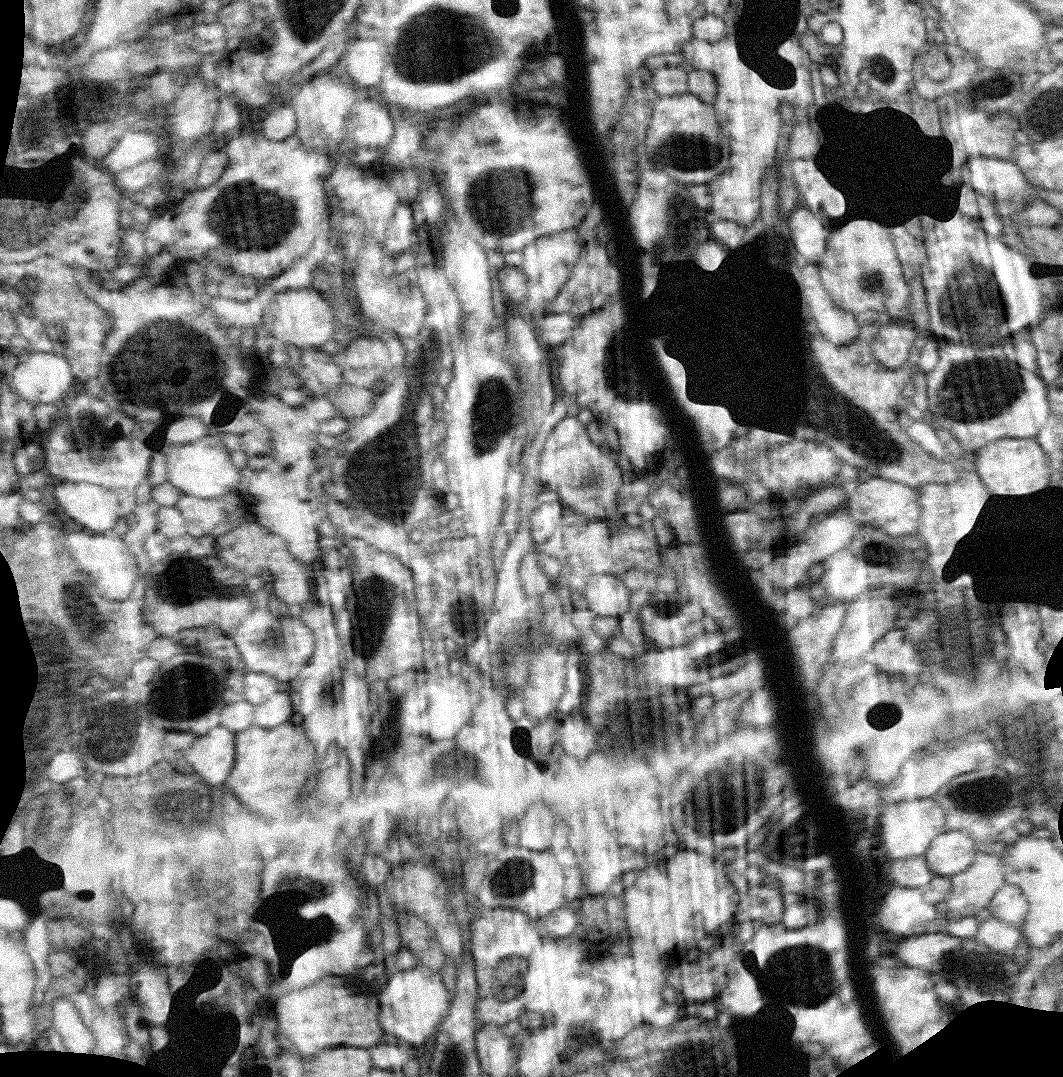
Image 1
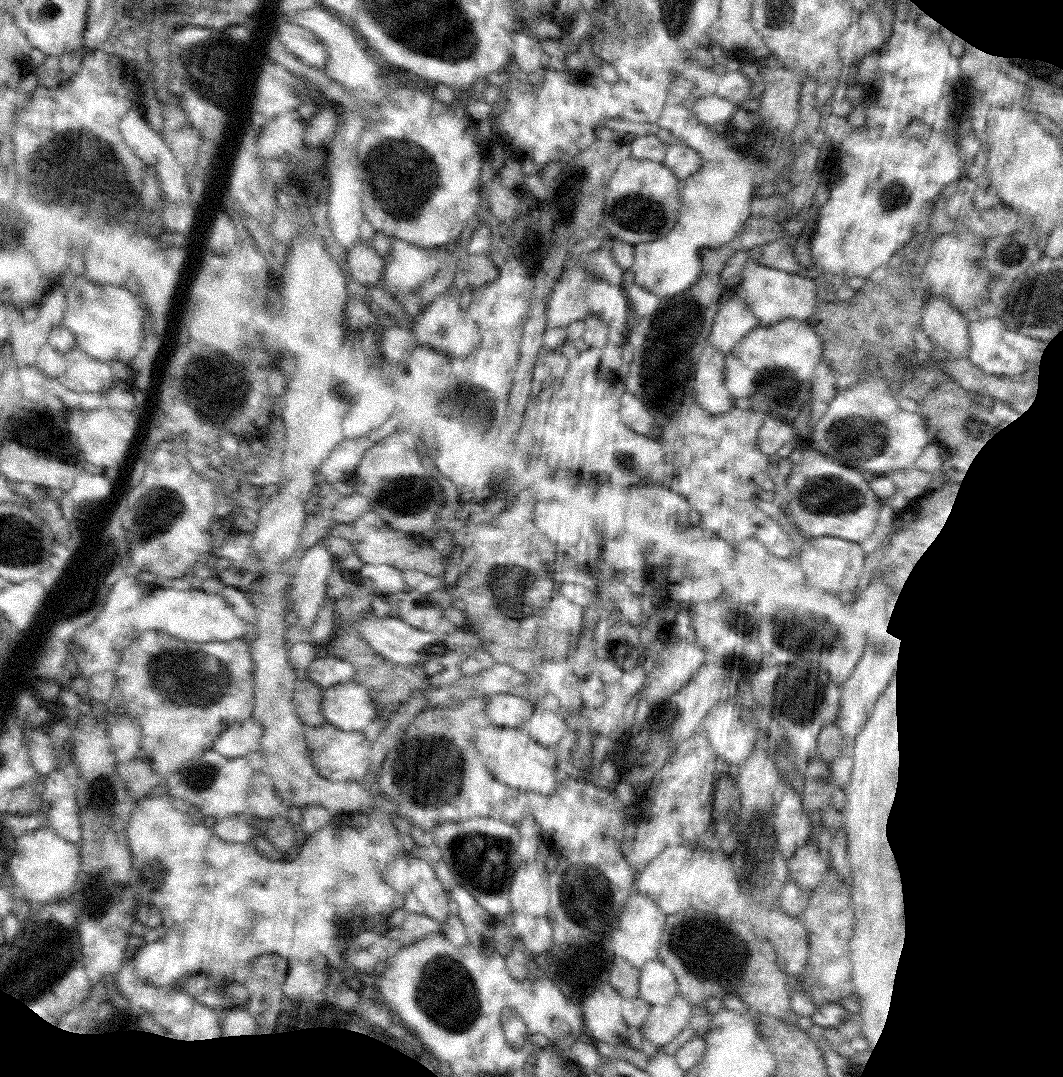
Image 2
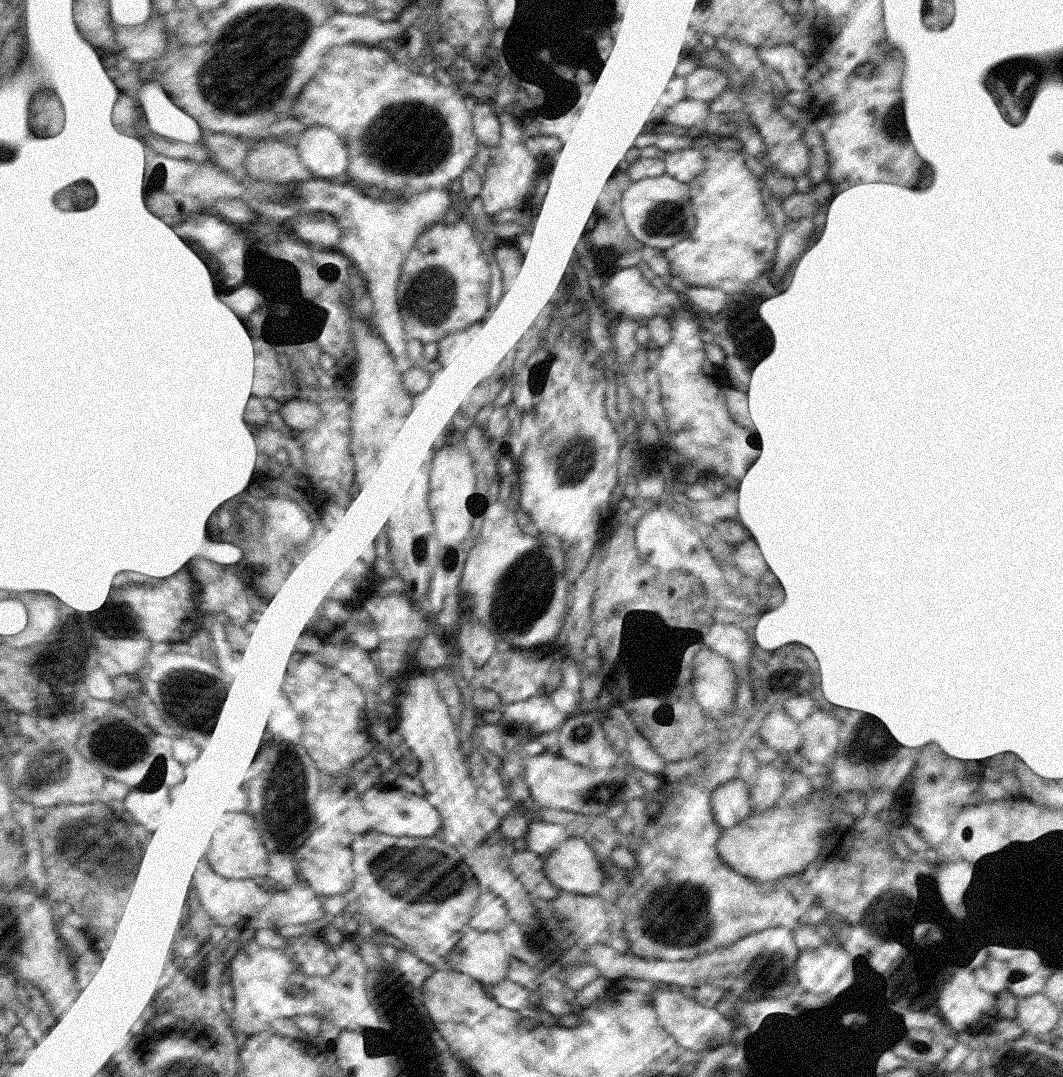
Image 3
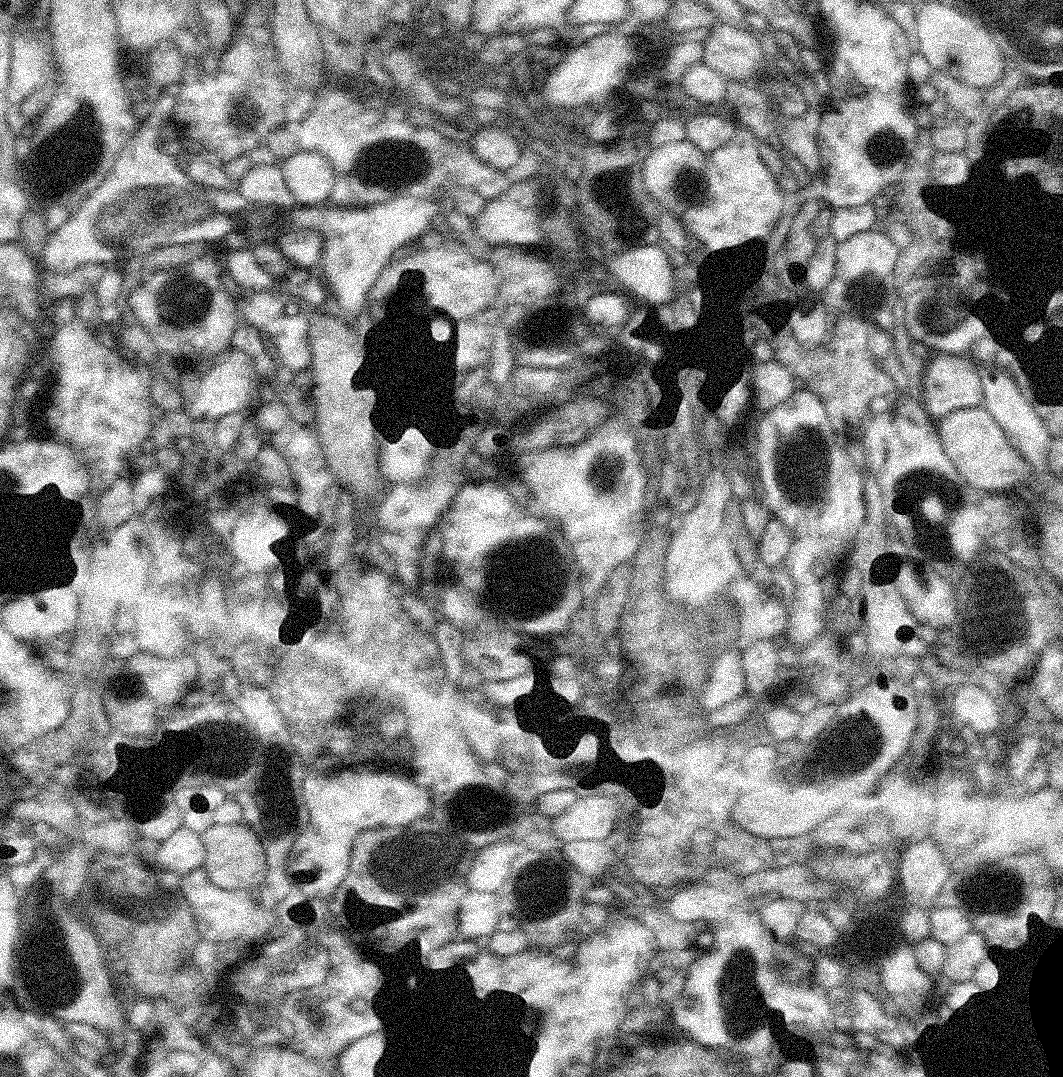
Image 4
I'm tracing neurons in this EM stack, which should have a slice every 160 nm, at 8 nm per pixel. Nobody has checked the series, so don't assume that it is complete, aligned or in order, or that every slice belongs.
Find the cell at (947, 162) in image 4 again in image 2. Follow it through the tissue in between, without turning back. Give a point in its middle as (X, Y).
(949, 329)

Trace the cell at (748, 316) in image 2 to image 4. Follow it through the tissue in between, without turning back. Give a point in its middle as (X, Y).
(820, 270)

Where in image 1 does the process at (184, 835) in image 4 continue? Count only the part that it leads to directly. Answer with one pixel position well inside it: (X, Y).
(211, 756)

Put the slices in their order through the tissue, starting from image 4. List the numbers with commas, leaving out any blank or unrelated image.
4, 3, 2, 1

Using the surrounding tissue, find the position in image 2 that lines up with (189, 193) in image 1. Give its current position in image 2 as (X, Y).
(174, 22)

